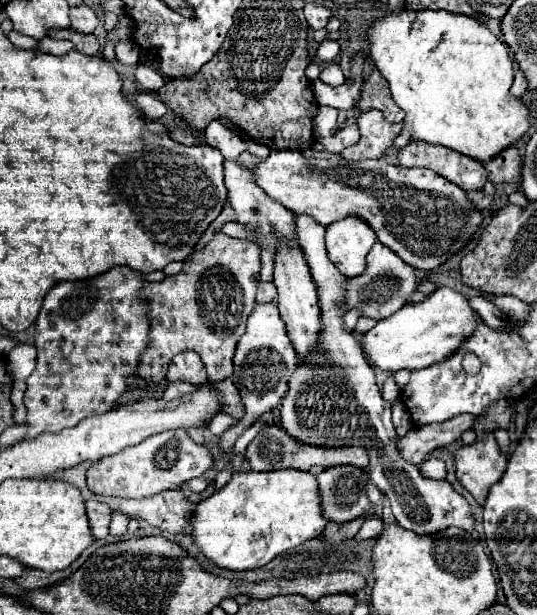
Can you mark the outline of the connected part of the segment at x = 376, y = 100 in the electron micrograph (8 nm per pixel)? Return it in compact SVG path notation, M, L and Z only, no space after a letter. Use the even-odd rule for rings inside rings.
M374 70L366 80L364 80L364 86L362 86L362 98L358 102L358 108L364 112L364 110L370 110L370 108L376 108L384 114L386 120L390 122L402 122L404 118L404 112L396 106L396 102L392 100L390 96L390 90L388 90L388 84L386 80L378 74L378 70Z

